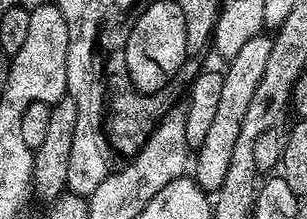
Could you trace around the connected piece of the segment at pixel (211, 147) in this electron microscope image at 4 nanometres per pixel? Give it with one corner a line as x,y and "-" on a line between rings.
259,34
249,38
240,52
228,60
222,72
224,86
220,93
220,102
216,109
208,134
204,134
204,142
196,150
192,160
192,176
207,193
217,193
224,182
224,174
228,174
228,166
232,166
232,146
236,146
236,137
240,134
240,126
244,123
244,113
248,111
254,97
256,85
264,74
264,65
268,63
268,53
272,51
272,39
269,35

